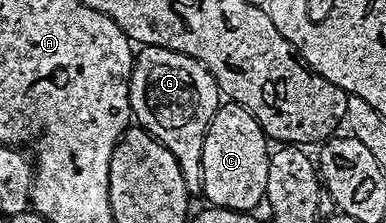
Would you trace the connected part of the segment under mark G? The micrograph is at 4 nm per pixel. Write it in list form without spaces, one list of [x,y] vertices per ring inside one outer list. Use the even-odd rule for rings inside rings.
[[[144,47],[141,52],[141,55],[139,52],[135,56],[132,72],[128,75],[128,109],[131,118],[139,130],[158,140],[171,153],[173,163],[176,163],[180,170],[183,186],[187,187],[189,192],[199,192],[204,134],[208,131],[208,122],[222,105],[220,90],[216,88],[216,82],[202,64],[182,53],[165,47]]]

